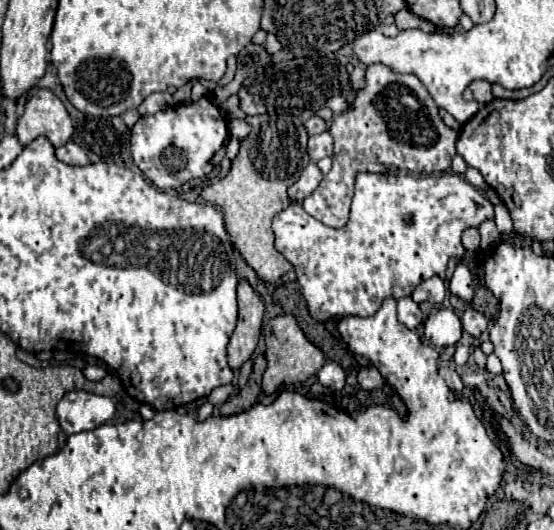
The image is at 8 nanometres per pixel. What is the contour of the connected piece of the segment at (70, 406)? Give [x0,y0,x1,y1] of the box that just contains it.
[56,390,114,436]

